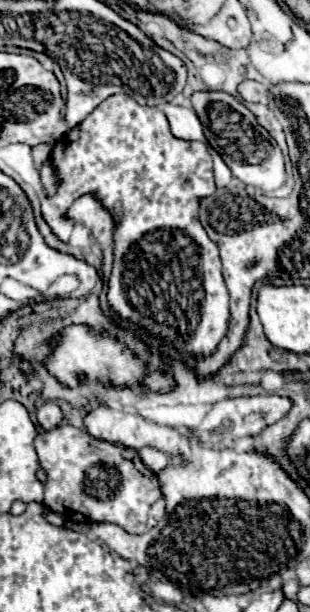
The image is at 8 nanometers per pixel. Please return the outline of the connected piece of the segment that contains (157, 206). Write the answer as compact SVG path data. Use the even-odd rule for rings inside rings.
M118 93L102 101L80 125L56 141L52 149L52 163L56 167L60 187L58 193L42 205L42 215L54 231L64 231L64 213L76 197L90 191L96 193L102 205L116 217L114 267L108 283L110 307L120 317L166 339L178 351L190 353L198 359L210 355L228 331L230 313L218 245L206 235L198 221L200 199L216 191L212 157L206 145L174 137L160 107L138 105L126 93Z

